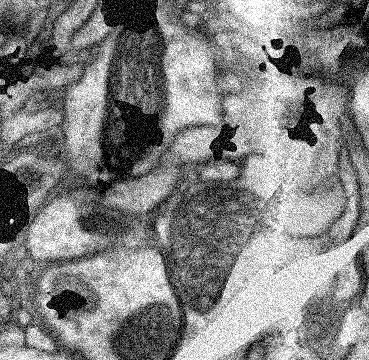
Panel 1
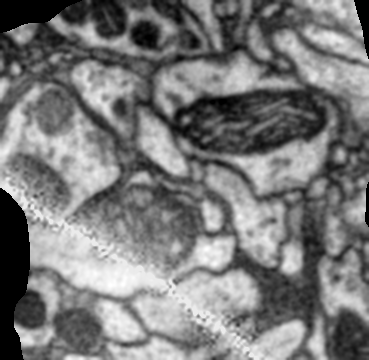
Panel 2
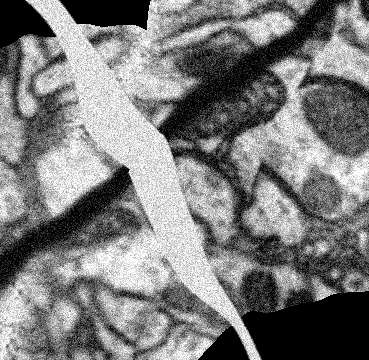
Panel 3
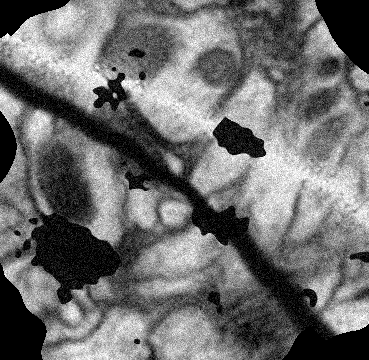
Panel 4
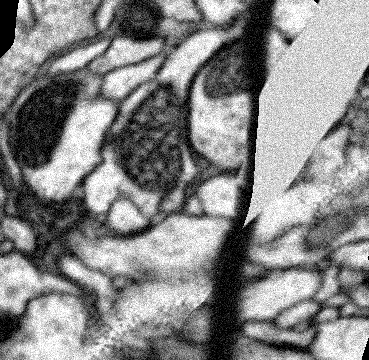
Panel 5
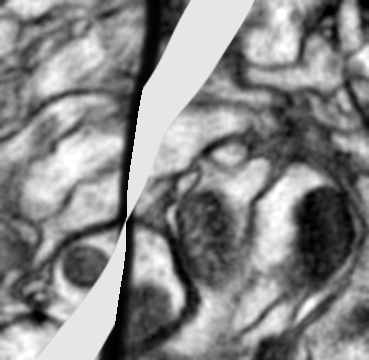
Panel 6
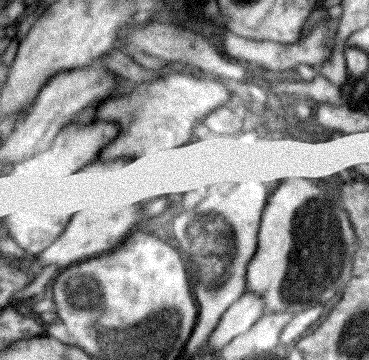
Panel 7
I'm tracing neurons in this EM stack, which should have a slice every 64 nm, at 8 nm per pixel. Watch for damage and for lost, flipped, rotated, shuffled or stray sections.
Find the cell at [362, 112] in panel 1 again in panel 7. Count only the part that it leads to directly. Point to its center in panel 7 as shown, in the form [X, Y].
[356, 61]

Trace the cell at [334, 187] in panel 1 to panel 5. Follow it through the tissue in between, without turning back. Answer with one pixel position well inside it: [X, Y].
[120, 82]

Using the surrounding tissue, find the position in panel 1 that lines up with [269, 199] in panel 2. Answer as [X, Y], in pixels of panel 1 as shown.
[221, 111]

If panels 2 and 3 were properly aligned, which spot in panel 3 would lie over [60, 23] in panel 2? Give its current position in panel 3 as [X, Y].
[316, 283]

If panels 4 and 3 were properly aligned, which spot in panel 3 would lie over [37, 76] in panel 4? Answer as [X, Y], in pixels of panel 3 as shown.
[327, 32]

